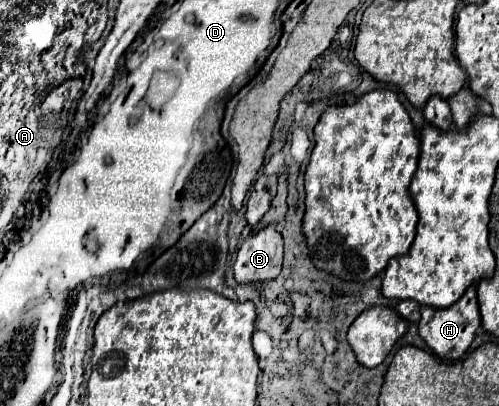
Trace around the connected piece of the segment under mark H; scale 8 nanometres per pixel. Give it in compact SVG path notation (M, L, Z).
M472 283L466 293L448 309L428 309L422 307L422 319L418 323L420 337L428 343L428 347L440 355L442 359L460 359L466 355L470 343L474 341L474 333L480 327L480 311L476 301L476 285Z

